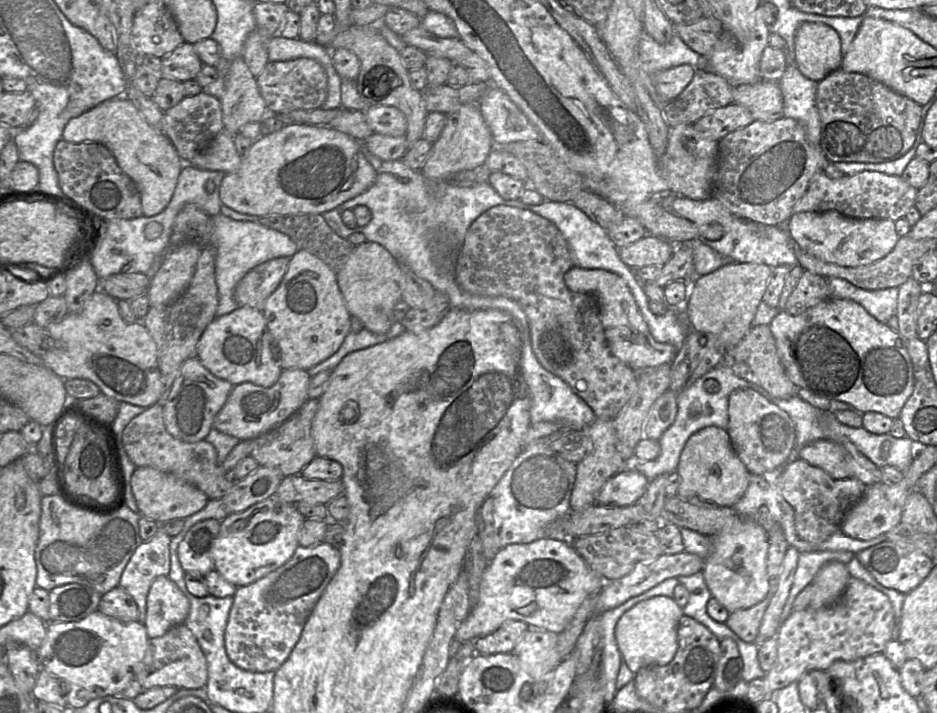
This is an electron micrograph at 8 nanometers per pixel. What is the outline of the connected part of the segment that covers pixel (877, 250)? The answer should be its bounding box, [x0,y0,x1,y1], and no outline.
[784,210,899,267]

